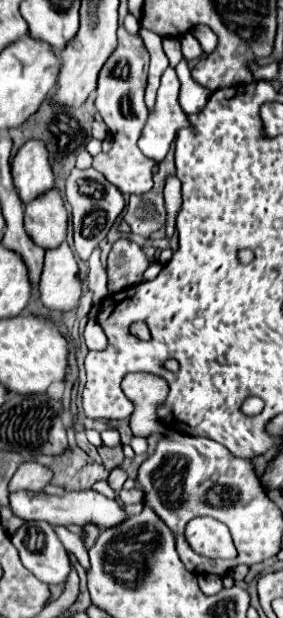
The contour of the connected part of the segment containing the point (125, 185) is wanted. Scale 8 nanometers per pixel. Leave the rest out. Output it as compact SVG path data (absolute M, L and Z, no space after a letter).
M122 25L118 27L118 47L114 49L112 57L100 69L98 85L96 85L96 109L102 115L104 123L112 135L112 149L110 153L99 153L93 157L92 167L100 171L114 187L118 187L124 195L143 195L153 187L152 165L148 157L144 157L136 145L140 131L148 119L148 111L144 105L144 89L148 77L148 51L138 35L128 33Z

